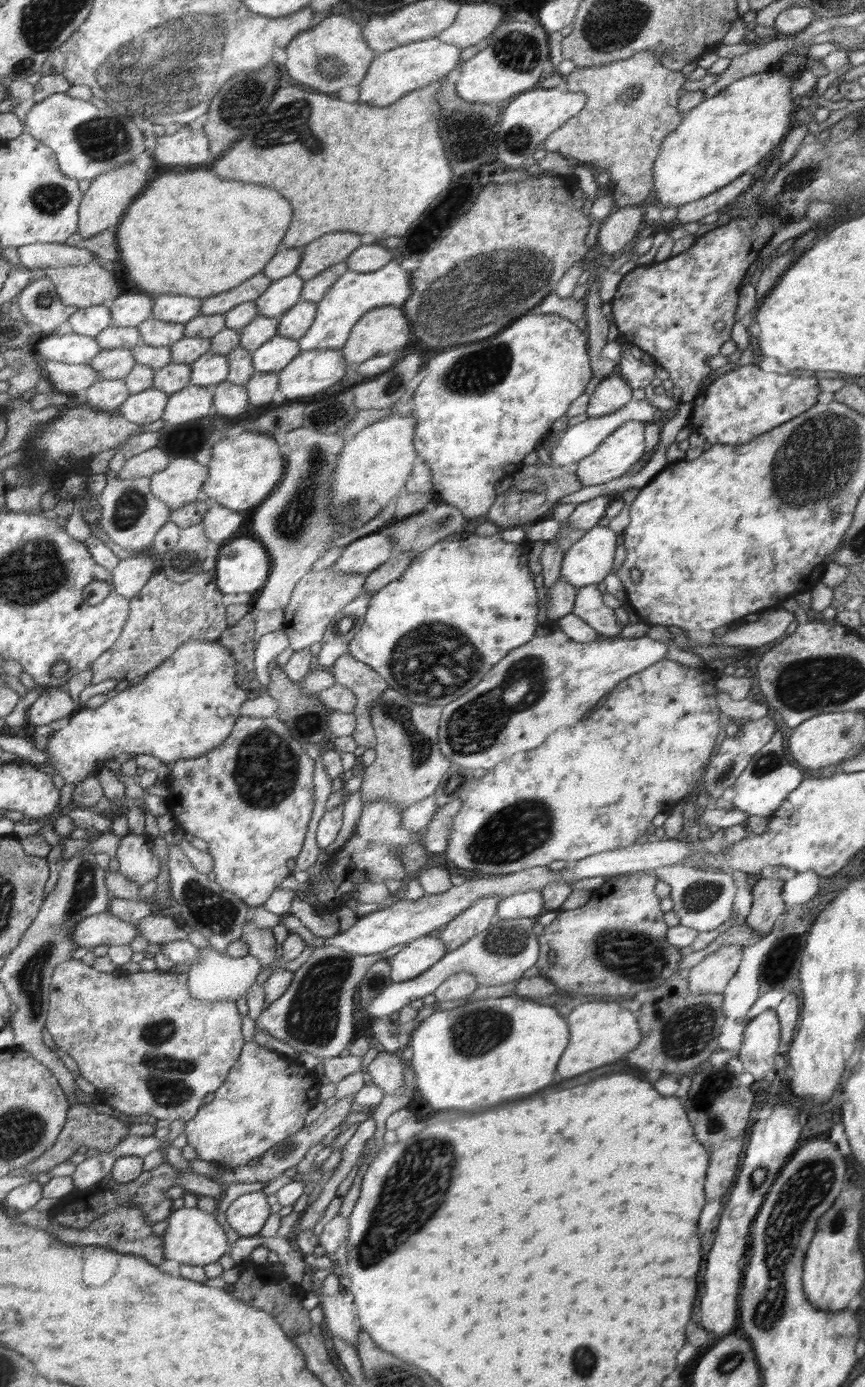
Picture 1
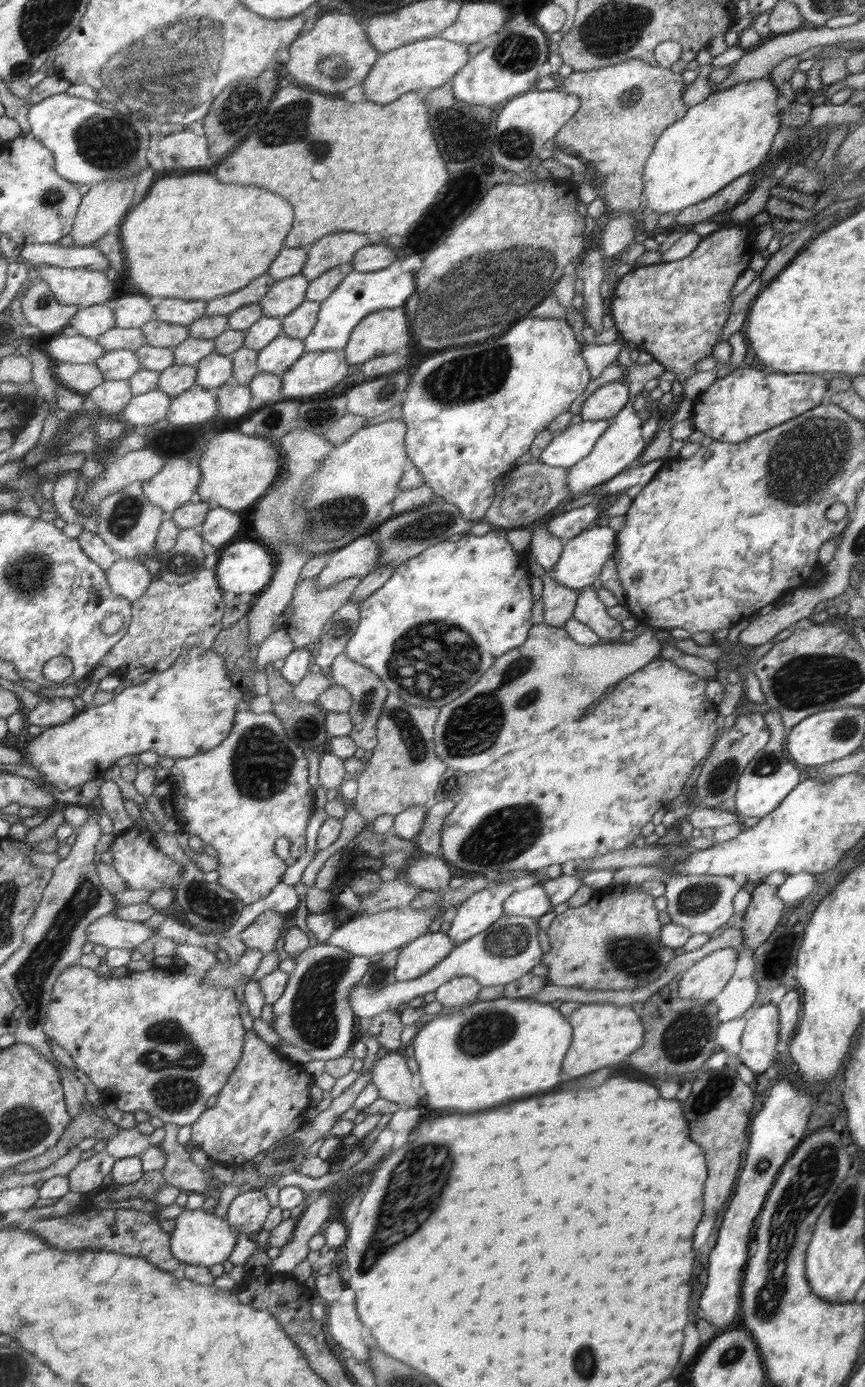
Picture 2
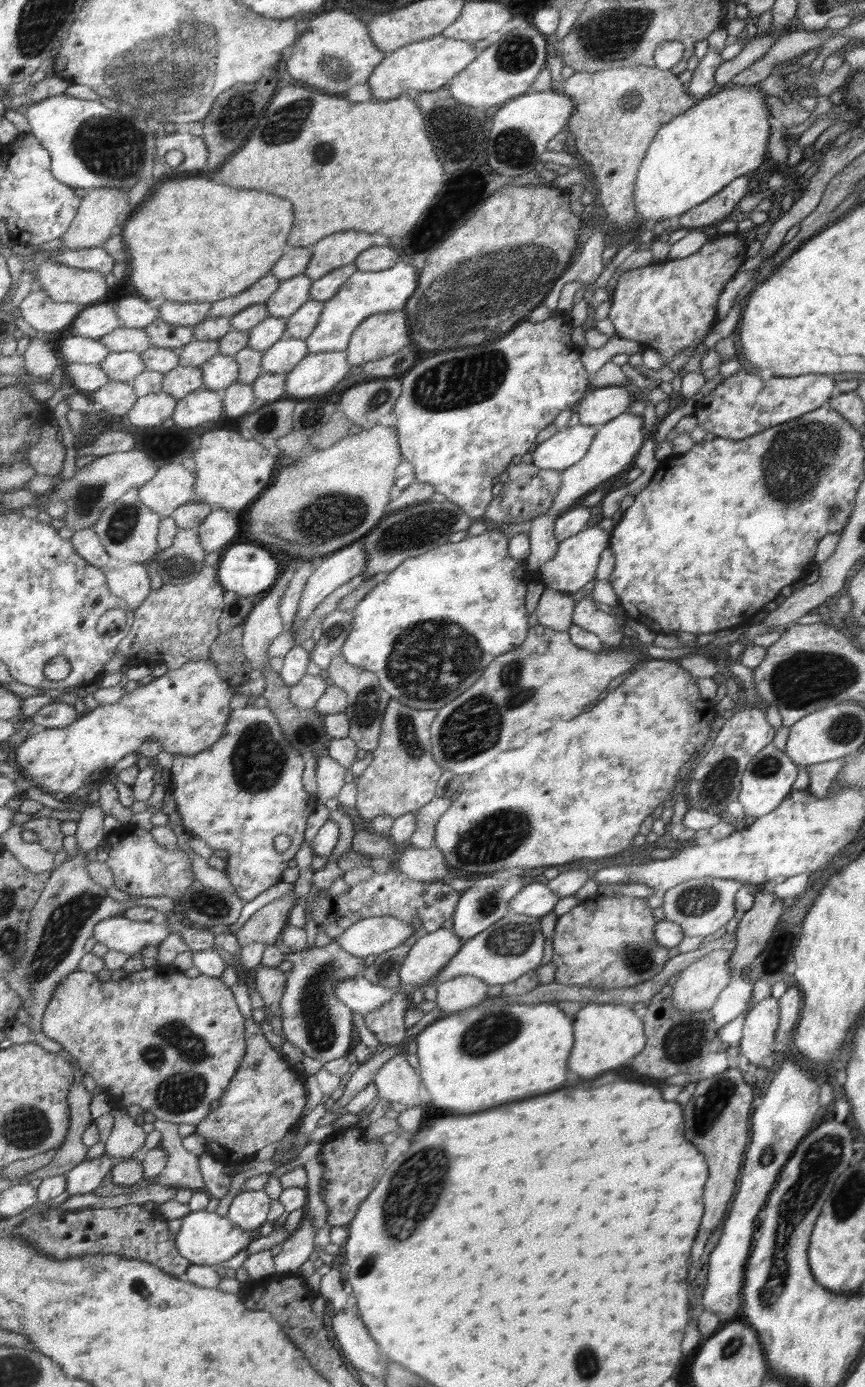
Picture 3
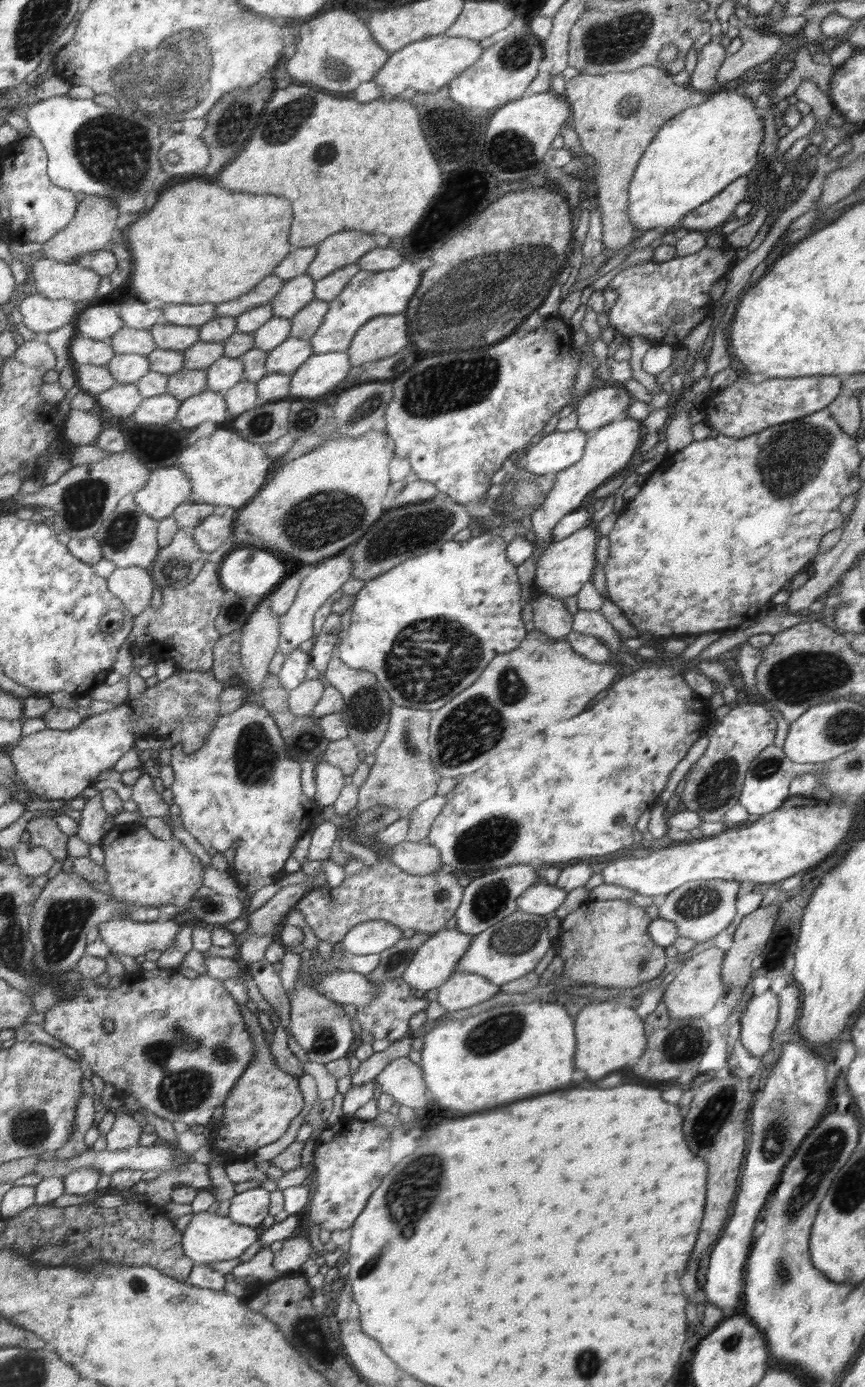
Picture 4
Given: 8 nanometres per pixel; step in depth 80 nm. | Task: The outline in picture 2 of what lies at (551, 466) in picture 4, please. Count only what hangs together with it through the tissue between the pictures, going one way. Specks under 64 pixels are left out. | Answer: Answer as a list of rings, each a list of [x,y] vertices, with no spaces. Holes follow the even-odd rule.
[[[613,418],[570,424],[554,435],[538,462],[562,468],[578,464],[593,451],[612,423]]]

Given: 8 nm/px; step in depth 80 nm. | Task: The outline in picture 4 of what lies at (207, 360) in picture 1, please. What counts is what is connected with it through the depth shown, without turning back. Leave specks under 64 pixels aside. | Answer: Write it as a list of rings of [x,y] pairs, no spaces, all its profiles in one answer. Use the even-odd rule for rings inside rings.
[[[222,356],[207,369],[207,390],[218,392],[228,390],[242,381],[243,362],[239,358]]]

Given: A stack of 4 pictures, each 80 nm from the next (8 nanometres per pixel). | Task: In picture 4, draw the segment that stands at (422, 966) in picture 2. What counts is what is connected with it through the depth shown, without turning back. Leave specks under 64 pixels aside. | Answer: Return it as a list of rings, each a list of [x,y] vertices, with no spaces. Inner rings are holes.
[[[442,928],[438,933],[431,933],[431,935],[416,949],[412,960],[401,974],[410,986],[420,990],[432,990],[443,985],[455,972],[455,966],[458,964],[467,950],[474,941],[474,934],[464,934],[458,929]]]

